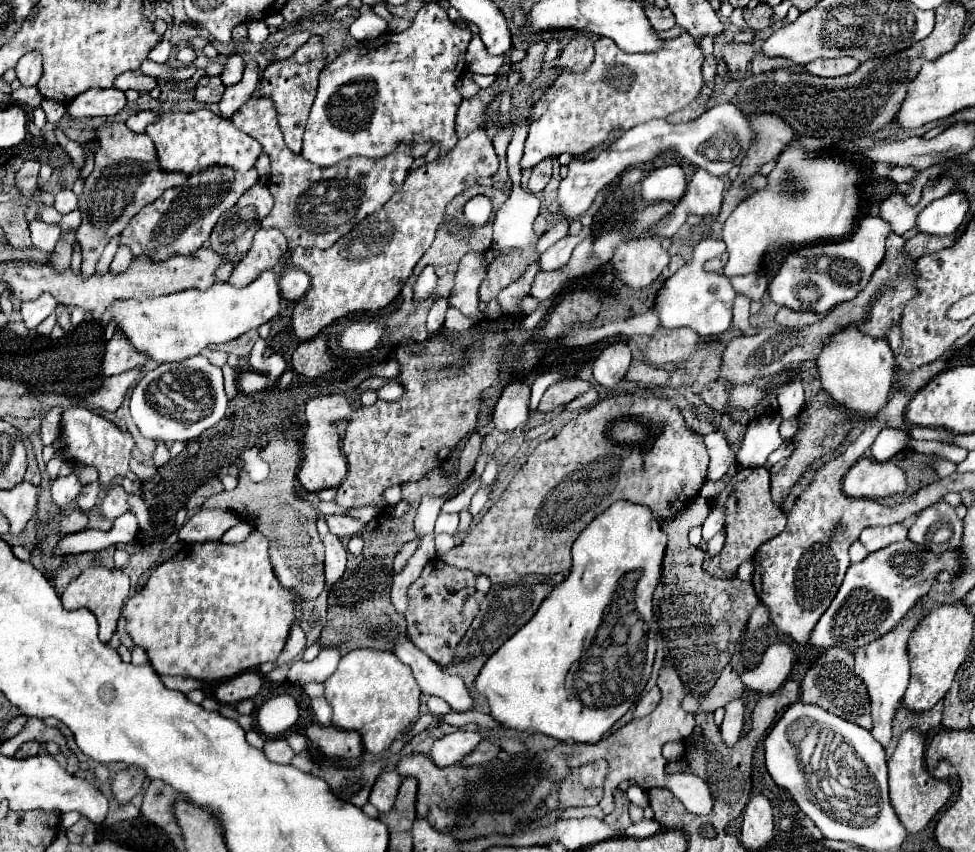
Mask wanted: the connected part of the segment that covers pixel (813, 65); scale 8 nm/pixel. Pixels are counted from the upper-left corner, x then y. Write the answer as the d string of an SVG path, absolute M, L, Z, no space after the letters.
M834 57L834 59L810 61L808 65L804 65L804 69L810 75L818 75L818 77L840 77L840 75L848 75L848 73L856 71L858 65L860 63L850 57Z

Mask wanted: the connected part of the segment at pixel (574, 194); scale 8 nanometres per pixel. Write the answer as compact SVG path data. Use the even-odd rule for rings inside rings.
M716 103L714 107L704 111L698 119L684 125L670 125L664 119L652 119L652 121L640 123L630 131L626 131L614 145L602 151L594 161L578 161L578 159L570 161L568 175L562 179L558 189L562 217L574 219L584 215L600 189L616 181L624 171L652 163L656 157L666 153L672 153L676 161L686 159L692 165L702 167L716 177L726 175L732 167L742 163L742 159L746 157L748 149L756 139L758 135L750 127L748 117L738 113L738 107L732 103Z

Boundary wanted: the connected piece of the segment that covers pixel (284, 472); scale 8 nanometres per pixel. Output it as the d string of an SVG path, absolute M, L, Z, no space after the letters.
M290 421L290 425L276 433L276 439L270 441L268 447L260 453L262 459L270 465L270 475L264 481L254 483L244 471L240 471L238 487L234 491L222 491L210 497L204 501L202 509L224 509L238 513L240 519L256 519L256 529L270 541L272 569L278 581L286 589L294 591L298 601L310 601L324 591L324 545L316 531L316 505L294 493L296 465L300 459L300 443L296 441L296 433L300 433L300 427Z

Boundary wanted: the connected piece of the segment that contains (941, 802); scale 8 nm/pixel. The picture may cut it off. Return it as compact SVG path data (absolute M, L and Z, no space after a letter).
M908 729L900 737L894 755L888 759L888 783L890 783L890 803L904 829L912 835L922 831L932 821L932 817L946 805L952 793L948 781L934 779L928 773L924 765L924 737L914 729Z

